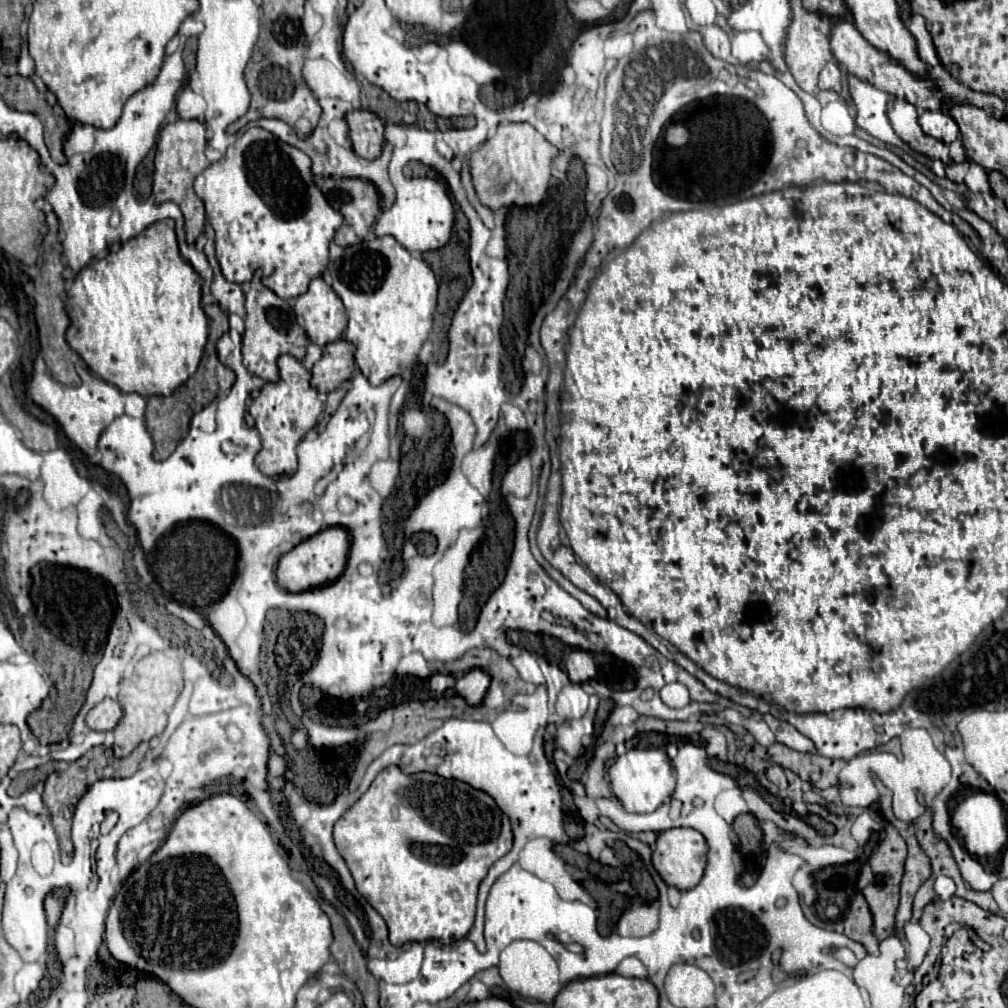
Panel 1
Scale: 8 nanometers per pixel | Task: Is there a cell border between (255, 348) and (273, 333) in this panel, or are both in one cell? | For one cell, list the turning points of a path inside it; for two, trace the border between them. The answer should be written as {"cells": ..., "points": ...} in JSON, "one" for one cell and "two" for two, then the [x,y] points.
{"cells":"one","points":[[255,342]]}

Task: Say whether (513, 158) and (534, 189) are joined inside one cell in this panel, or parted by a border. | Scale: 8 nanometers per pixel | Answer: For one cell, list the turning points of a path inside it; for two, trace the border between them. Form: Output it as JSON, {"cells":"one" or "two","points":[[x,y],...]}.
{"cells":"one","points":[[529,187]]}

